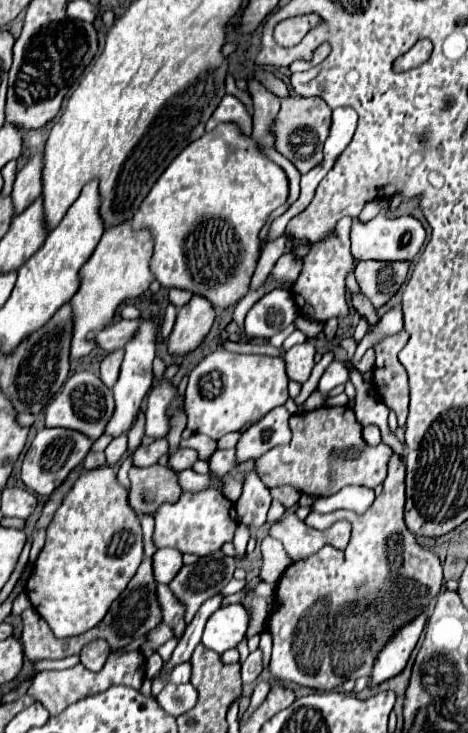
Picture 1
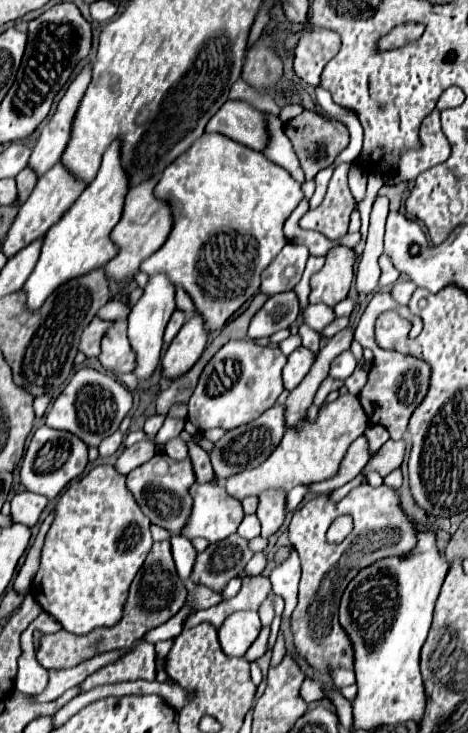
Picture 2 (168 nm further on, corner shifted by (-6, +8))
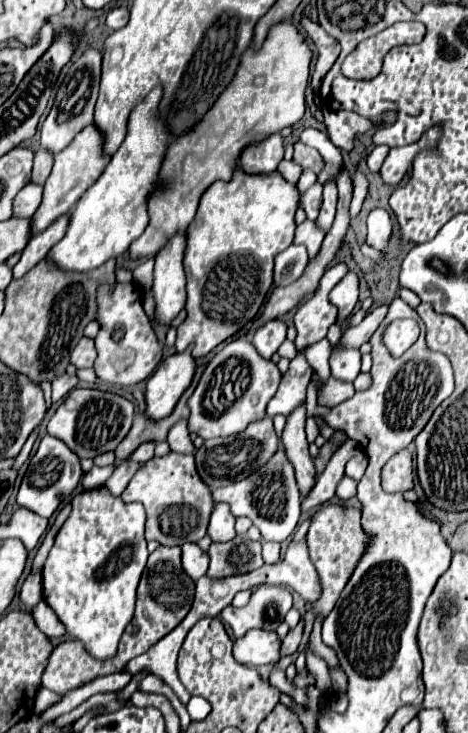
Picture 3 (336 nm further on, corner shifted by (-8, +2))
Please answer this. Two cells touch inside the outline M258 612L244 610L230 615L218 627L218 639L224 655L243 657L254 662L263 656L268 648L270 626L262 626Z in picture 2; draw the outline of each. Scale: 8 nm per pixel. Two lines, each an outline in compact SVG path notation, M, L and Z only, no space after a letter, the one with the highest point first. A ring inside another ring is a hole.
M244 610L230 615L223 625L218 627L218 639L224 655L244 657L253 641L259 637L262 624L258 612Z
M262 626L261 631L259 632L259 637L253 641L253 645L247 649L247 653L245 653L243 657L246 661L249 661L249 663L252 661L254 662L267 652L269 649L268 639L270 632L270 626Z

